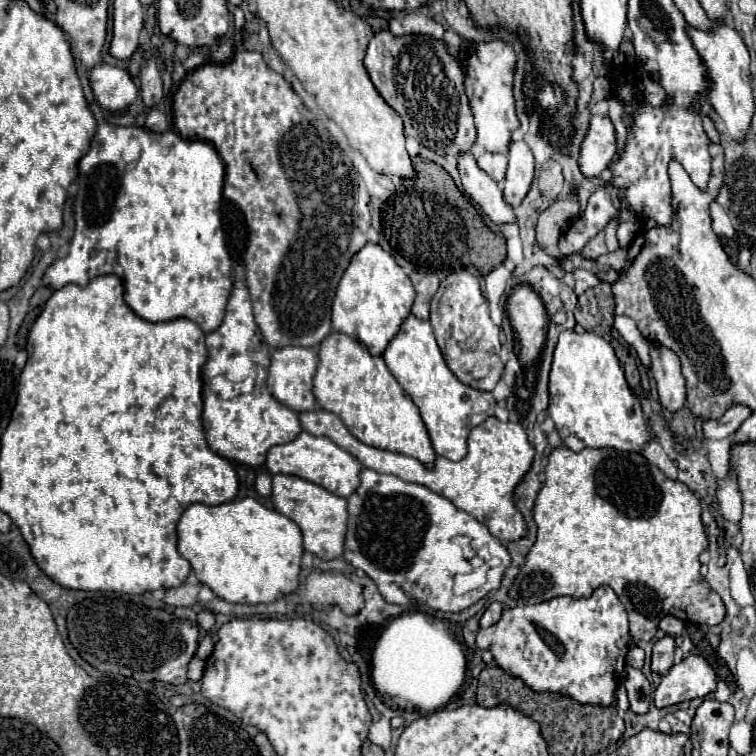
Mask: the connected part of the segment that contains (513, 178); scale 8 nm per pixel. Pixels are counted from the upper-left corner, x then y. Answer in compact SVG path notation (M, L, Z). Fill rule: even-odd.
M511 141L509 145L509 167L505 177L505 201L511 207L517 207L527 195L533 181L533 155L525 141Z

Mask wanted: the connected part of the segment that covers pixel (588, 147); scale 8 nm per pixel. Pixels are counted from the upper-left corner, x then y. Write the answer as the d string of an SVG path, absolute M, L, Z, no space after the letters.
M593 115L589 133L581 147L579 165L587 177L597 177L609 165L613 155L617 153L615 143L615 127L609 115Z

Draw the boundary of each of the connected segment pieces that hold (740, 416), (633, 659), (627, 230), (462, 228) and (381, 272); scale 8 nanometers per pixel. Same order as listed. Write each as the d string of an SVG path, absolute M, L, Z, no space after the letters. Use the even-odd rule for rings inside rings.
M747 405L729 407L721 419L717 419L717 421L705 421L703 423L703 433L705 433L707 439L725 439L725 437L731 437L751 413L753 411Z
M637 645L631 647L629 653L627 653L627 665L641 669L643 667L643 661L645 661L645 651L641 647L637 647Z
M625 209L621 213L623 221L619 223L619 229L617 229L617 241L619 241L619 247L627 249L633 241L633 237L637 235L637 219L635 219L635 213L631 213L629 209Z
M415 157L413 167L417 171L415 179L403 181L403 191L397 191L383 207L383 231L385 239L391 245L391 253L395 253L395 259L405 269L405 273L411 273L413 269L423 273L435 273L439 279L445 279L449 273L455 273L465 267L475 267L485 277L491 269L499 267L505 261L507 249L505 249L505 237L493 233L481 219L481 215L475 211L475 207L469 203L469 199L457 189L451 175L437 163Z
M367 243L353 255L337 285L331 305L333 329L359 339L371 355L381 355L387 343L395 337L395 331L399 331L399 323L403 323L403 319L411 313L413 299L415 289L391 253L383 251L381 245Z

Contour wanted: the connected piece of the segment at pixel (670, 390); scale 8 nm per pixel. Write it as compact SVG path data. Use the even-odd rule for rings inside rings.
M651 345L651 373L657 381L659 401L667 411L679 411L685 405L685 379L679 371L679 359L667 347Z

